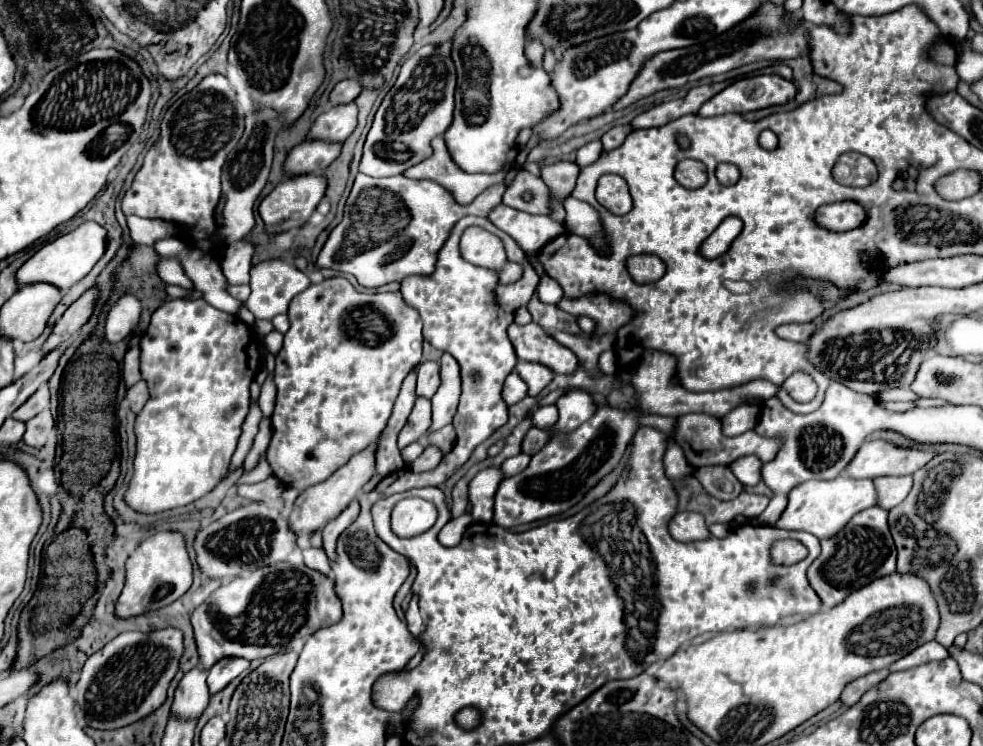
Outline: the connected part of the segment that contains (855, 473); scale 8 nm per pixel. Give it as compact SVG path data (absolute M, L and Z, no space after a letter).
M869 441L859 447L851 463L845 467L847 477L875 479L885 475L913 475L921 469L933 453L899 449L887 441Z

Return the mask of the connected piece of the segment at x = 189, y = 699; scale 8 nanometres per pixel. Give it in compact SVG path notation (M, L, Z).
M193 667L183 675L175 689L175 701L173 701L173 713L181 719L201 717L209 703L209 689L207 689L207 671L203 667Z

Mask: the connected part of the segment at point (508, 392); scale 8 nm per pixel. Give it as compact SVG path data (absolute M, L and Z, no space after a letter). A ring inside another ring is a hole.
M513 371L513 373L505 379L503 399L505 399L507 405L515 405L515 403L519 403L523 397L527 397L527 385L525 385L525 381Z

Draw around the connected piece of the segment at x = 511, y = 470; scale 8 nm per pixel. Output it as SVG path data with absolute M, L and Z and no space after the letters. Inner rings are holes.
M521 453L517 457L511 457L507 459L503 465L501 465L501 471L503 471L503 477L511 477L511 475L517 475L519 471L525 471L527 469L527 463L529 463L529 455Z

